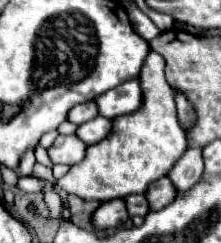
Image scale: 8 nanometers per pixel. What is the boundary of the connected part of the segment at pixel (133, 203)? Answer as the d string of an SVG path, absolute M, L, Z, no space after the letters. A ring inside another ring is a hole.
M130 195L130 197L126 197L126 207L128 207L130 217L134 217L134 215L146 217L146 213L150 211L150 205L144 199L144 195Z

